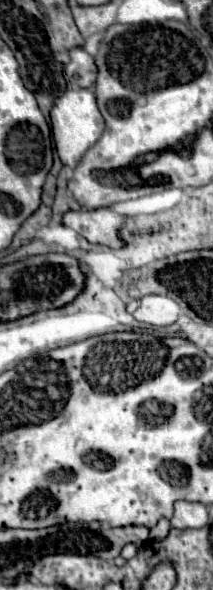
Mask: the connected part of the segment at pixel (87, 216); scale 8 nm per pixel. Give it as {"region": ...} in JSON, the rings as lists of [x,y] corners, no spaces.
{"region":[[[90,209],[90,211],[66,211],[62,215],[62,225],[74,229],[90,243],[104,243],[108,247],[122,247],[118,237],[118,227],[124,223],[124,217],[108,209]]]}

